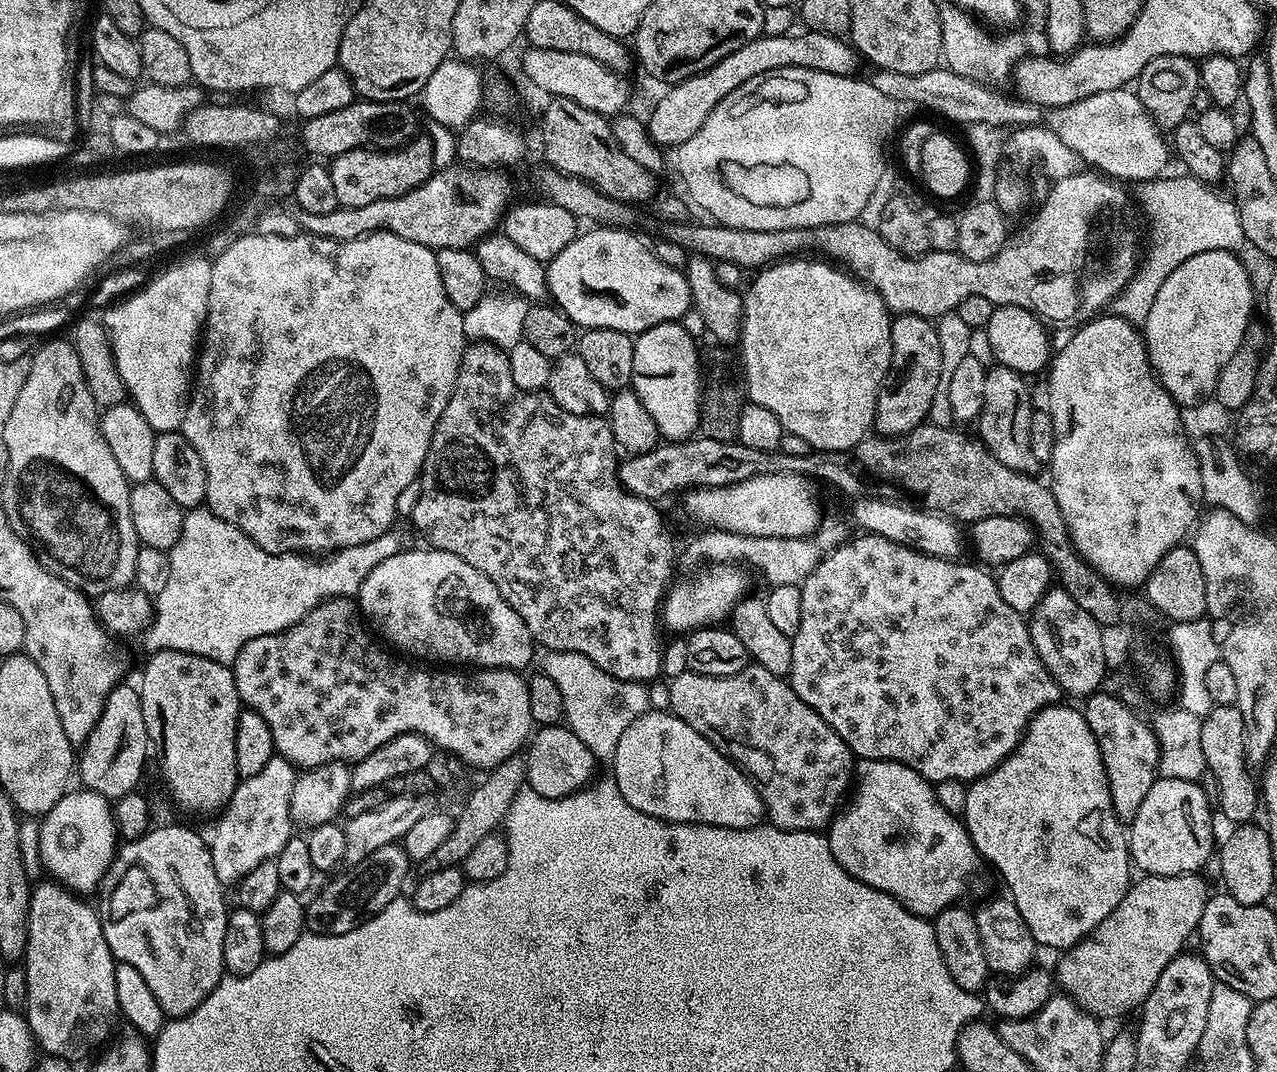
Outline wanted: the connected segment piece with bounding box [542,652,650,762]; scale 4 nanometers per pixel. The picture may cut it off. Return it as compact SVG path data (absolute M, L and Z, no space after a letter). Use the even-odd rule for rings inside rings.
M548 652L545 657L542 671L550 678L554 678L558 690L562 690L564 720L567 727L571 728L575 736L582 738L582 742L586 742L586 746L595 754L597 761L611 761L612 755L616 753L618 738L622 738L622 734L626 734L626 726L634 723L643 712L649 711L648 692L644 689L647 687L635 680L619 680L610 674L606 674L597 664L590 662L590 658L586 658L582 654Z

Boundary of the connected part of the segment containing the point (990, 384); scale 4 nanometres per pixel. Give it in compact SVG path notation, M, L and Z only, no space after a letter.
M996 364L986 371L984 408L980 411L978 439L990 455L998 458L1002 466L1021 472L1027 476L1039 477L1042 462L1030 446L1034 421L1032 421L1032 392L1023 375L1006 366Z

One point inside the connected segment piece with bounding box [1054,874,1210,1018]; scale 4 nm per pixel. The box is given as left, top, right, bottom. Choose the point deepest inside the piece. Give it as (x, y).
(1110, 972)

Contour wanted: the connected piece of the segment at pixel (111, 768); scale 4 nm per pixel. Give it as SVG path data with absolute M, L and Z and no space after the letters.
M125 682L117 683L104 700L104 708L86 742L78 752L78 776L89 792L102 794L115 802L122 794L130 794L141 787L140 775L144 772L144 759L150 756L146 734L146 718L142 718L139 691Z

